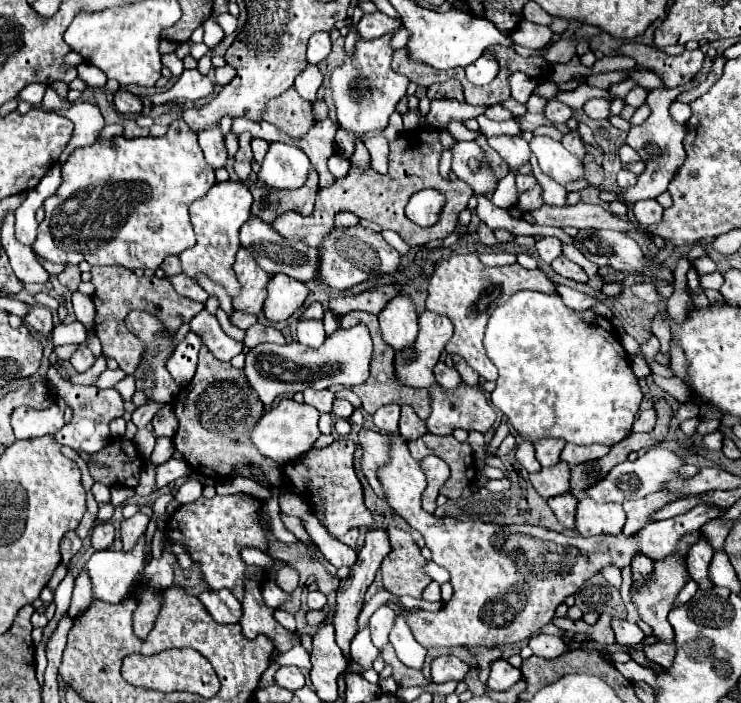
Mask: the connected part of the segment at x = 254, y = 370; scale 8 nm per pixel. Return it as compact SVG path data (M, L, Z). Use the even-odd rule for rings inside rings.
M356 325L350 329L338 329L334 335L326 337L326 341L318 347L306 347L296 341L286 345L276 343L260 343L246 353L244 373L248 383L256 389L260 401L270 405L278 395L298 393L306 387L328 389L330 385L342 383L346 387L360 385L368 379L368 365L372 355L372 339L364 325Z

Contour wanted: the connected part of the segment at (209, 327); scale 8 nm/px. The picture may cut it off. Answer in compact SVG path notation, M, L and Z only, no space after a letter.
M200 311L192 321L190 321L190 331L202 337L202 343L214 353L216 359L220 361L230 361L234 355L238 355L244 349L244 343L230 339L218 325L216 317Z

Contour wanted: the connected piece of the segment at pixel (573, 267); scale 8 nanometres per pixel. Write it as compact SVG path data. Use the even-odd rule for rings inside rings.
M560 255L558 259L554 259L554 261L552 261L552 269L554 269L558 275L568 277L568 279L574 279L574 281L580 281L580 283L586 283L586 281L588 281L588 277L586 277L584 269L582 269L582 267L578 267L576 263L568 261L564 255Z

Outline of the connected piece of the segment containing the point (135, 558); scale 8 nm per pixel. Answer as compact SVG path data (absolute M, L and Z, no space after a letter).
M144 539L128 553L94 551L86 567L92 577L92 593L104 601L120 601L128 593L128 583L144 571Z

